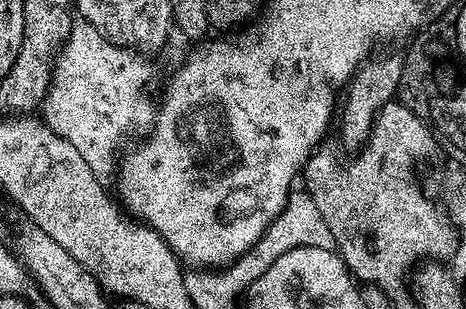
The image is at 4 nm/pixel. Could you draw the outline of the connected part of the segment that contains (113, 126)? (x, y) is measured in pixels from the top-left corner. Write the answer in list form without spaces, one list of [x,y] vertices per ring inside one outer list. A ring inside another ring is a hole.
[[[76,20],[54,60],[47,96],[41,101],[42,120],[65,143],[73,143],[77,149],[103,145],[103,149],[116,152],[124,133],[143,129],[155,119],[148,103],[139,96],[139,80],[145,72],[139,57],[142,56],[138,52],[106,41],[88,21]],[[87,99],[92,99],[91,107],[84,114],[81,107]]]

